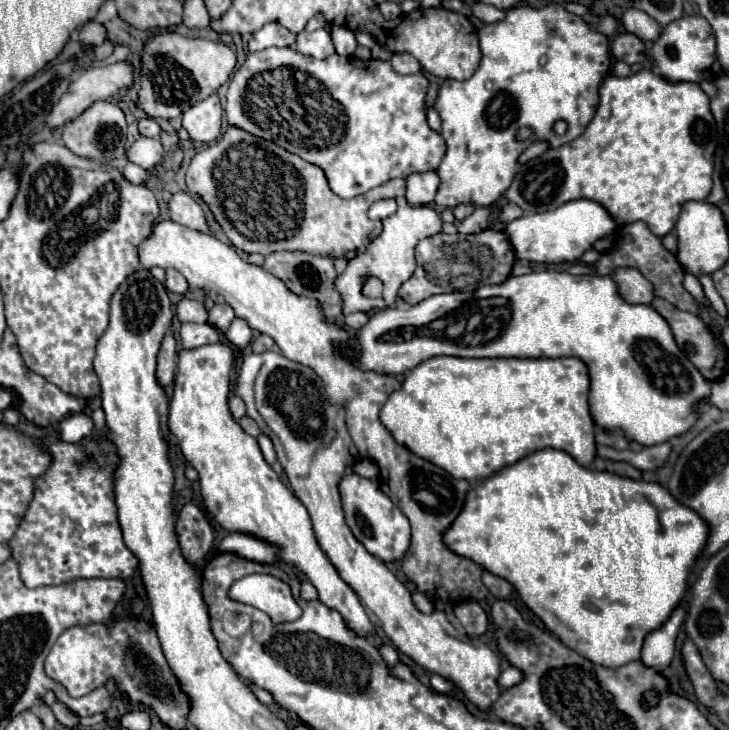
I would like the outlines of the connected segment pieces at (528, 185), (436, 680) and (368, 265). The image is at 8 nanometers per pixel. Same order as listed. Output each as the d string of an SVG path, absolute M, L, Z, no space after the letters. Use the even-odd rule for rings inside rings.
M640 70L628 78L618 78L618 76L608 76L602 86L600 86L600 104L596 110L596 116L592 118L592 122L588 124L588 128L584 130L582 136L578 136L576 140L572 140L570 144L560 146L558 150L546 150L544 154L538 156L538 160L530 160L526 164L520 166L514 182L510 184L510 190L506 192L506 198L514 204L518 204L526 214L536 214L536 212L548 212L554 210L558 206L562 206L568 200L576 200L576 198L588 198L594 200L598 204L602 204L610 216L618 222L618 226L624 224L632 224L642 220L644 224L648 224L648 228L652 228L652 232L656 232L656 236L666 236L668 232L672 232L682 204L688 200L704 200L710 190L712 190L712 112L710 112L710 98L706 96L706 92L700 88L700 84L696 82L670 82L658 74L654 74L652 70Z
M432 674L432 678L430 678L430 687L440 694L448 694L453 689L456 690L456 684L454 684L454 682L451 683L442 678L442 676L438 676L438 674Z
M396 198L396 202L398 202L396 214L392 214L392 216L382 220L382 224L384 224L382 232L368 244L368 248L362 254L356 254L348 262L348 268L336 280L336 288L338 288L340 296L342 296L342 310L344 310L344 314L374 312L374 310L384 310L384 308L394 306L396 296L398 296L398 288L416 270L416 260L414 260L416 244L420 240L430 238L430 236L440 232L442 220L440 220L440 214L434 208L430 208L430 206L410 206L406 202L406 198ZM372 276L382 280L382 284L384 284L384 290L382 290L380 298L368 298L368 296L362 294L362 286Z

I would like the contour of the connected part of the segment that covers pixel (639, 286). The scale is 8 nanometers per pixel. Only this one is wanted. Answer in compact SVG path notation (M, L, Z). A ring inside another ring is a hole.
M616 268L612 280L616 280L618 292L628 304L650 304L654 298L652 284L636 268Z

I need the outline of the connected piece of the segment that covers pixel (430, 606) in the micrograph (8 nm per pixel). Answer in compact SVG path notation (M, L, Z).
M412 592L412 602L416 604L416 608L424 614L434 612L434 602L424 594L424 592Z

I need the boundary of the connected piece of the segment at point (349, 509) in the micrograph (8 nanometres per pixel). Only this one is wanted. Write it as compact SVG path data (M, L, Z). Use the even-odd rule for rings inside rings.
M356 472L344 474L338 488L342 496L346 524L350 526L352 534L364 544L364 548L372 556L384 562L400 560L408 550L408 540L410 540L410 524L408 524L408 518L400 512L400 508L396 508L390 502L390 498L380 490L380 486L374 480L362 478Z

